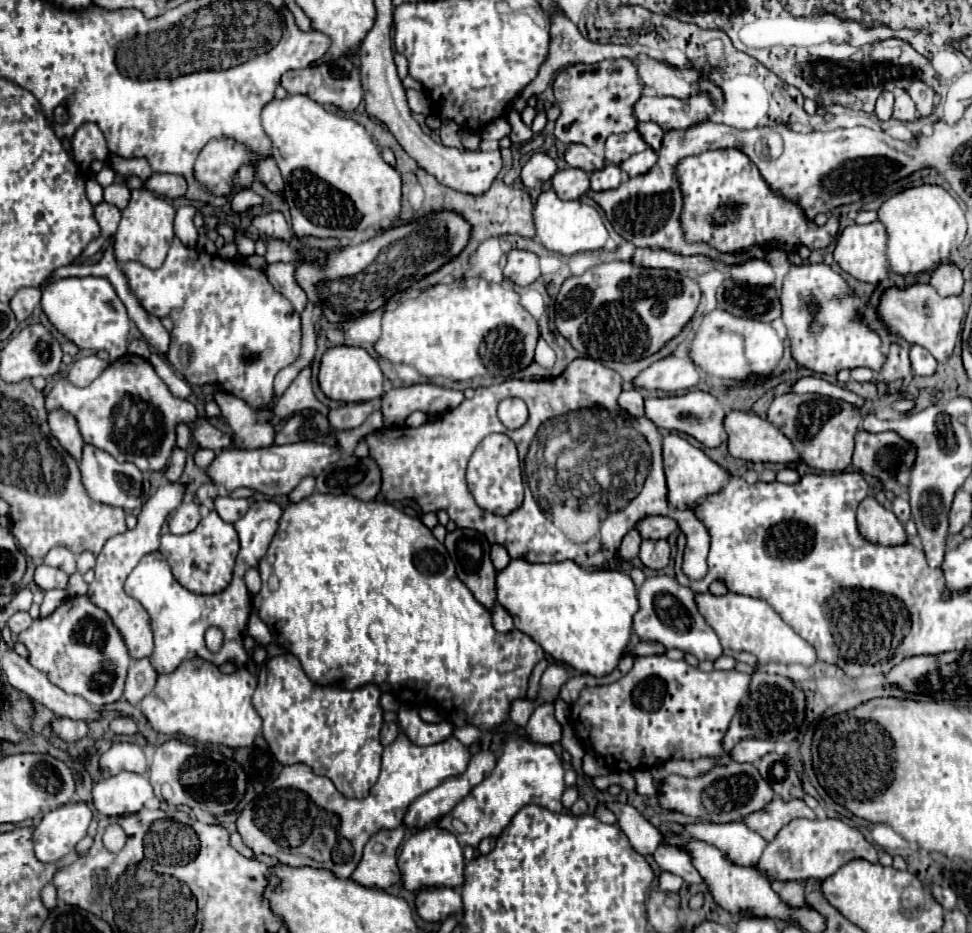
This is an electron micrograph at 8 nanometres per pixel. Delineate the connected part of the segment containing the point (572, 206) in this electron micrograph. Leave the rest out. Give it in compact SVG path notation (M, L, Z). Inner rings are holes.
M552 189L538 197L538 203L534 207L534 225L536 225L536 235L540 243L548 251L560 253L566 257L580 251L604 249L606 241L610 239L600 213L592 205L582 205L580 201L562 201Z

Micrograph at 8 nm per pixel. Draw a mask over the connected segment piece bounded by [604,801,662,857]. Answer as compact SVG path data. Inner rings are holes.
M608 801L604 805L618 817L618 825L626 833L632 849L636 849L644 857L652 855L656 851L656 847L662 841L662 835L660 835L660 831L650 821L646 821L630 805L622 805L618 801Z

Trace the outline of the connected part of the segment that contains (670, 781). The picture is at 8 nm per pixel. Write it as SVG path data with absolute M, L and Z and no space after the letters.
M730 761L728 765L716 765L702 777L682 777L682 775L668 775L658 789L658 803L662 809L678 811L686 817L704 819L710 823L730 823L742 821L746 815L764 809L774 799L772 787L760 777L758 769L752 763L736 763Z

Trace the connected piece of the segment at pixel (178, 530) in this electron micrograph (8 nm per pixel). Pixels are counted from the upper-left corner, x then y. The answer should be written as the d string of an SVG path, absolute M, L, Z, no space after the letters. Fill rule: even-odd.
M182 503L174 515L170 517L170 531L174 535L184 535L190 533L192 529L196 529L200 521L200 513L198 513L198 505L196 503Z

